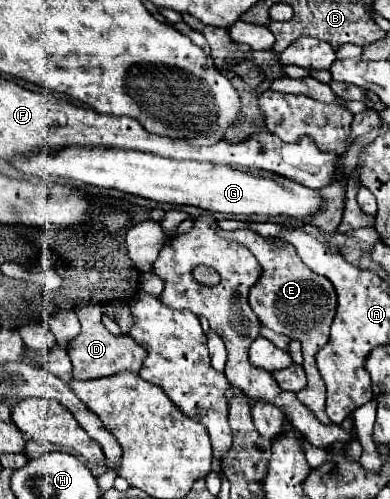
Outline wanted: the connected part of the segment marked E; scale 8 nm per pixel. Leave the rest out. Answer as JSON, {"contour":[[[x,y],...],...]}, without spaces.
{"contour":[[[249,228],[225,232],[225,234],[227,234],[227,238],[235,238],[239,242],[243,242],[243,246],[247,246],[255,254],[255,258],[259,260],[259,264],[263,268],[261,278],[249,292],[251,308],[255,310],[261,324],[275,332],[289,336],[291,340],[299,340],[303,346],[303,358],[305,358],[303,368],[307,374],[307,386],[305,386],[305,390],[297,392],[297,398],[321,422],[331,422],[329,416],[325,414],[325,382],[317,370],[315,354],[327,344],[329,326],[335,316],[337,294],[335,294],[333,284],[325,276],[319,276],[311,268],[307,268],[303,264],[303,260],[297,256],[297,250],[279,238],[263,238]]]}

